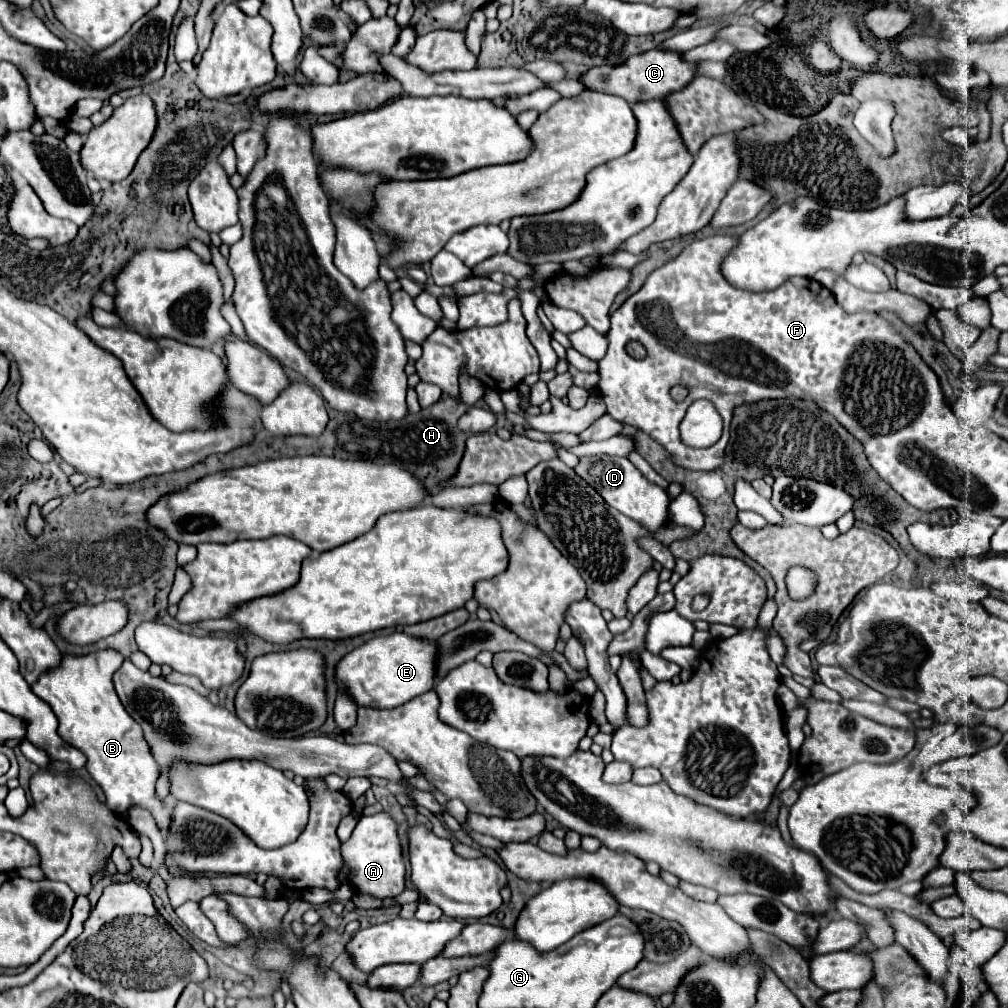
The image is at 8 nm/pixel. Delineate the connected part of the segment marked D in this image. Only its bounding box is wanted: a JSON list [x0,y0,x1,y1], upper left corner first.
[574,455,668,531]

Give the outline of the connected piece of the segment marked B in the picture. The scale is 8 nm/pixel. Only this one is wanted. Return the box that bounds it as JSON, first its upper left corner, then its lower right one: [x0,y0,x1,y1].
[32,649,170,831]

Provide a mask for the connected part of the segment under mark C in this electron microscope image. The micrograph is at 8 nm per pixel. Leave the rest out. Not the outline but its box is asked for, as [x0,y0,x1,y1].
[582,49,698,103]

